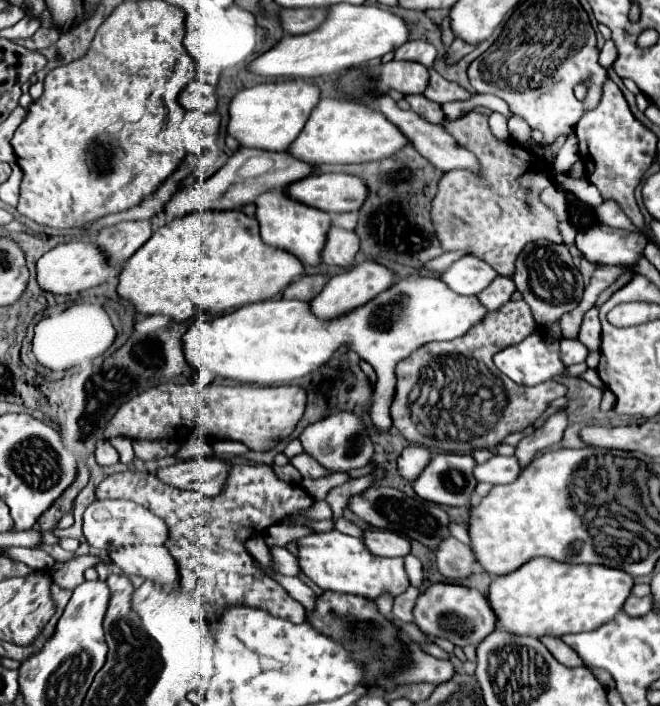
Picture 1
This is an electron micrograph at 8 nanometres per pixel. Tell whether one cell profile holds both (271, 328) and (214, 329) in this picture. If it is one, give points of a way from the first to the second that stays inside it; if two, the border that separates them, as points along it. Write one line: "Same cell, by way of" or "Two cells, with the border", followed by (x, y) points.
Same cell, by way of (242, 330)

